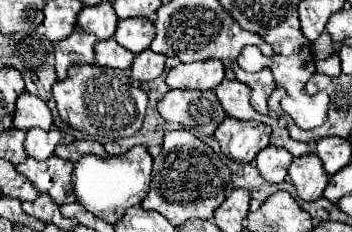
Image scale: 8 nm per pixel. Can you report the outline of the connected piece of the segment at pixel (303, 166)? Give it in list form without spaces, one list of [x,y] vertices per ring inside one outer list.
[[[313,153],[297,157],[289,167],[289,177],[297,189],[297,195],[305,201],[319,199],[329,181],[329,175],[325,173],[319,157]]]

